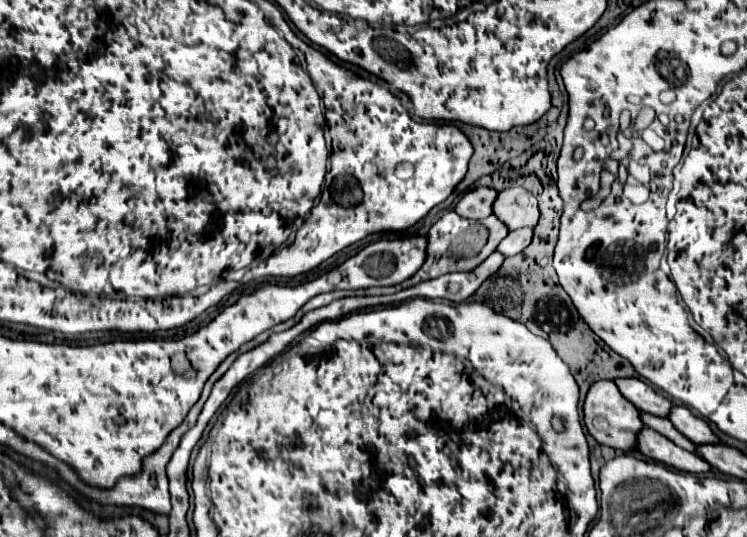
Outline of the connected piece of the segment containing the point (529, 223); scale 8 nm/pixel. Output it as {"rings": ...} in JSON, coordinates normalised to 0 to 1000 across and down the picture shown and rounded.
{"rings":[[[700,348],[673,352],[660,378],[660,397],[681,419],[681,430],[697,423],[716,423],[722,412],[719,367]]]}

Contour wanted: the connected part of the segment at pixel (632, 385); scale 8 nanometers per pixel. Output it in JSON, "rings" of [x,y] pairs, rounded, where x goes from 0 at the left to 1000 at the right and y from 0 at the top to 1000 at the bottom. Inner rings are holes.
{"rings":[[[823,706],[823,717],[834,732],[837,743],[842,743],[855,765],[880,773],[880,777],[893,777],[898,769],[901,750],[880,732],[874,721],[861,713],[858,706]]]}

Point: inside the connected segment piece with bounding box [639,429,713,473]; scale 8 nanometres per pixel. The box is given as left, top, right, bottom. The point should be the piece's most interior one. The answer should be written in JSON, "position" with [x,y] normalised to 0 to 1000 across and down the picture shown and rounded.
{"position":[873,827]}

